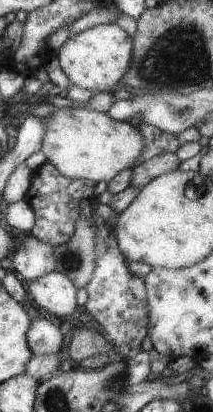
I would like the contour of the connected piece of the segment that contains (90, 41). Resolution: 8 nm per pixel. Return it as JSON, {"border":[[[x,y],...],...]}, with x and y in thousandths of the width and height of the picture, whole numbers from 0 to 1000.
{"border":[[[507,56],[437,63],[324,90],[263,133],[333,204],[437,218],[446,226],[531,226],[559,214],[568,187],[606,165],[624,126],[620,87],[549,56]]]}

